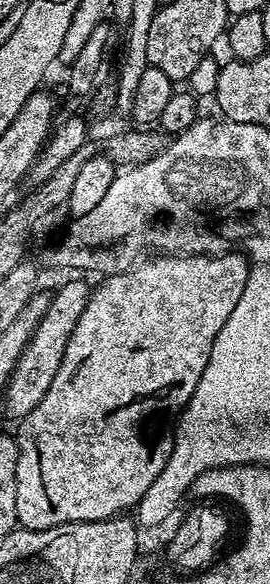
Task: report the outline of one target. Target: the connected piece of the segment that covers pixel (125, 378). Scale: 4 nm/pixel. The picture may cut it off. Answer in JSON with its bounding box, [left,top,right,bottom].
[17,253,252,529]

